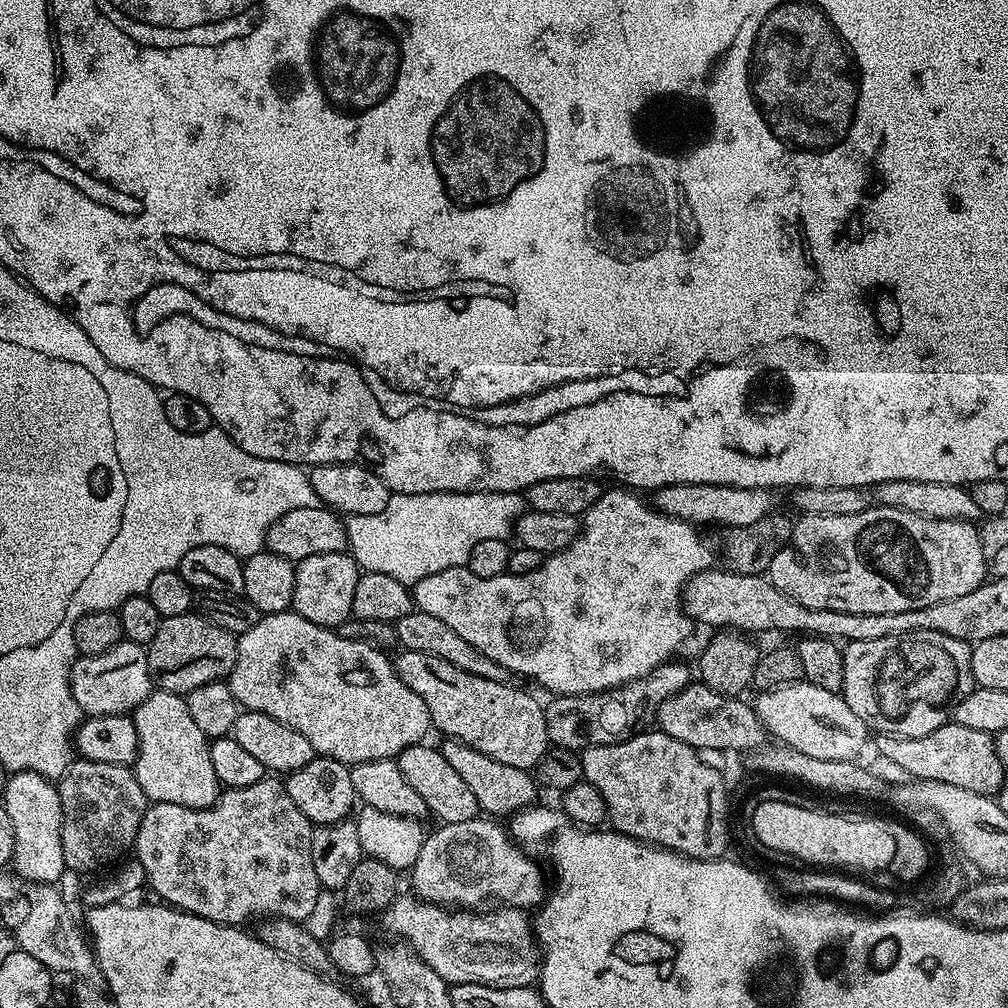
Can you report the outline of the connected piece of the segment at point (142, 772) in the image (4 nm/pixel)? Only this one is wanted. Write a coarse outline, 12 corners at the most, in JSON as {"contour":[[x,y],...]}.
{"contour":[[154,690],[131,713],[134,771],[154,804],[221,794],[188,702]]}

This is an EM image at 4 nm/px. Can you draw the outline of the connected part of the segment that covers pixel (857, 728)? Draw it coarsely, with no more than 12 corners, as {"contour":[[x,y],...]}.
{"contour":[[760,692],[765,733],[810,758],[856,760],[868,725],[840,692]]}

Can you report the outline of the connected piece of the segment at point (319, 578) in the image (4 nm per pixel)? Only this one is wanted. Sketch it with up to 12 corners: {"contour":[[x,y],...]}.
{"contour":[[347,551],[296,564],[291,611],[323,628],[352,616],[361,567]]}

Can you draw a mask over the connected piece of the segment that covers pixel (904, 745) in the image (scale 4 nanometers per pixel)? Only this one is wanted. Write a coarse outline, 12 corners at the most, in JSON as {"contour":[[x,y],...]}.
{"contour":[[949,722],[880,734],[877,755],[913,779],[984,795],[1005,785],[995,739]]}

